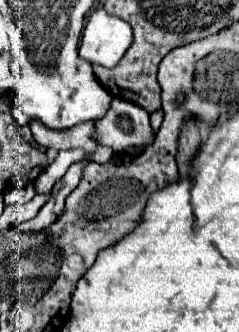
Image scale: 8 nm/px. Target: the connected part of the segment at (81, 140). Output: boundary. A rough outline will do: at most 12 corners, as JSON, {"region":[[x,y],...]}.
{"region":[[31,121],[35,141],[47,147],[83,147],[93,151],[93,121],[67,131],[47,129]]}

